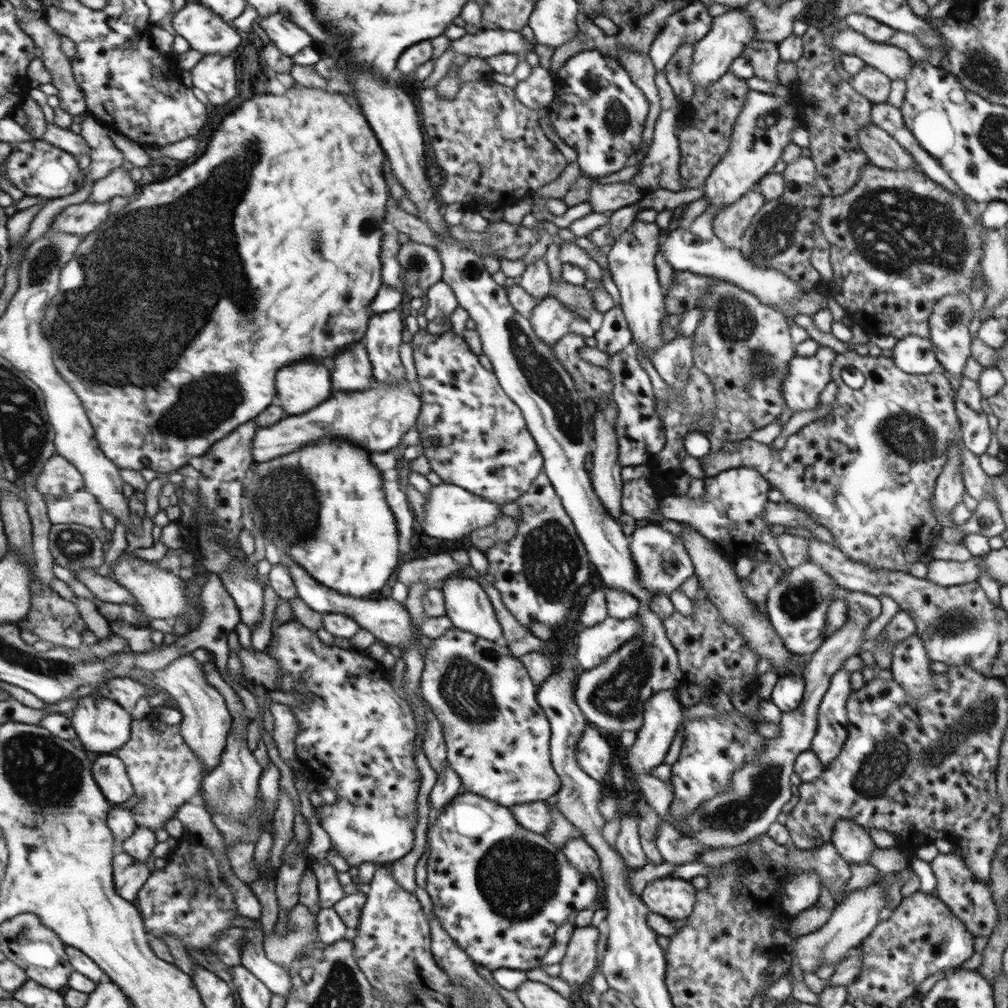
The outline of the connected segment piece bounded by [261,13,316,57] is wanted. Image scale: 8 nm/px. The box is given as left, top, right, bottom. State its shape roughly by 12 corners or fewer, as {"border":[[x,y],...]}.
{"border":[[279,13],[262,20],[287,56],[316,45],[308,30]]}

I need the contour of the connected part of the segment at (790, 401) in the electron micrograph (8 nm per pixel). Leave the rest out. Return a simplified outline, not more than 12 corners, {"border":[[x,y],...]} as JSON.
{"border":[[836,352],[792,357],[780,383],[786,408],[814,410]]}

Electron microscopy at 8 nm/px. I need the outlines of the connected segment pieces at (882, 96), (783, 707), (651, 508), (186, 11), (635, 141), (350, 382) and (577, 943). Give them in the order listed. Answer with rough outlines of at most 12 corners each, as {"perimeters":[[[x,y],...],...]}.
{"perimeters":[[[866,65],[851,76],[856,92],[872,103],[886,103],[891,77]],[[782,674],[771,700],[781,712],[802,706],[803,676]],[[650,477],[623,480],[621,510],[635,520],[660,508]],[[199,1],[174,27],[204,56],[235,56],[238,29]],[[596,50],[552,73],[550,124],[594,180],[638,151],[650,106]],[[365,341],[332,362],[336,390],[375,384]],[[575,927],[560,978],[582,988],[596,968],[598,927]]]}

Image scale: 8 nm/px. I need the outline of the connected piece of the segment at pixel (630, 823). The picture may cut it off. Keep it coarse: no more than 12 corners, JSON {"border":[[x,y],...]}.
{"border":[[624,815],[616,848],[632,871],[648,860],[639,839],[638,817]]}

